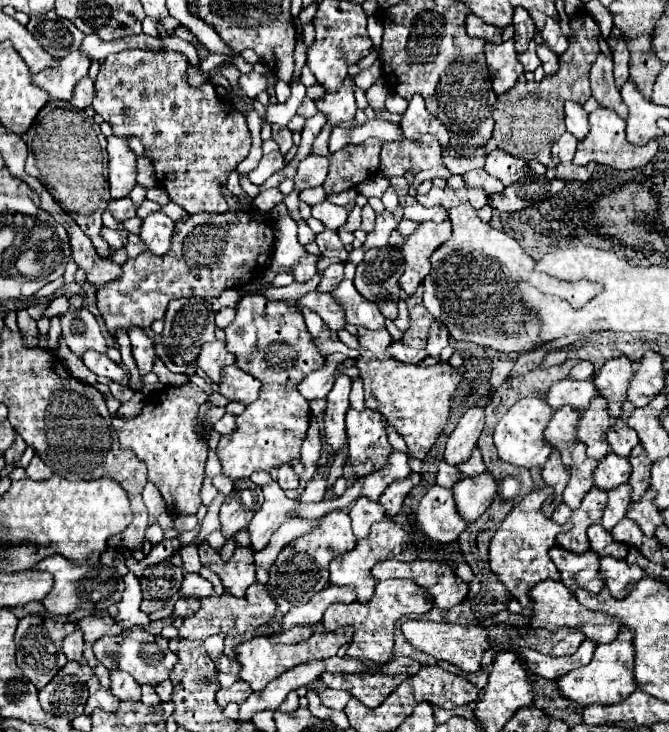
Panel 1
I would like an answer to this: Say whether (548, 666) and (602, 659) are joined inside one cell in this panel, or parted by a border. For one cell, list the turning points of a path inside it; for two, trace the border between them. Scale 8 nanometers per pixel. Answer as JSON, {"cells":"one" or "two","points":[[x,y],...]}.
{"cells":"two","points":[[556,680],[578,667],[587,665],[592,660],[597,644]]}

